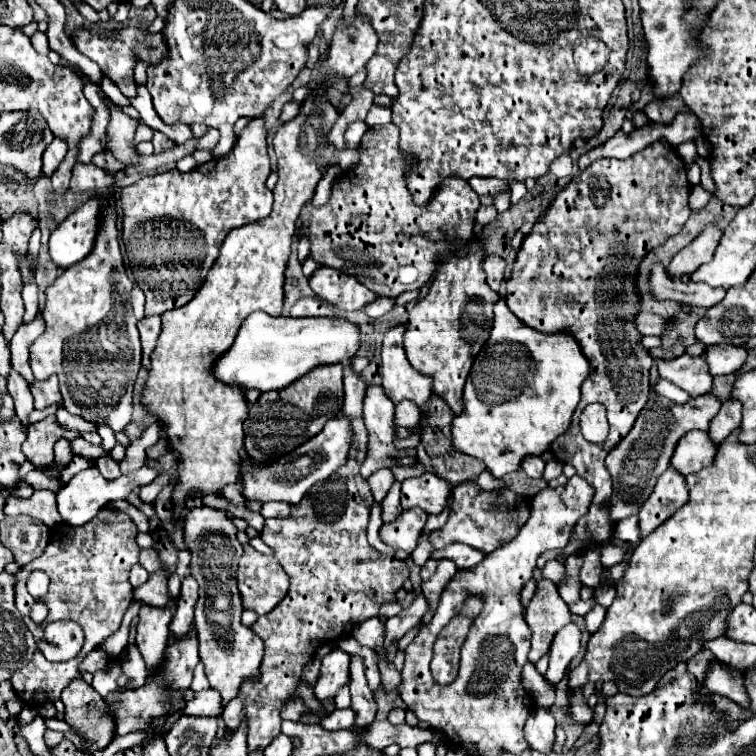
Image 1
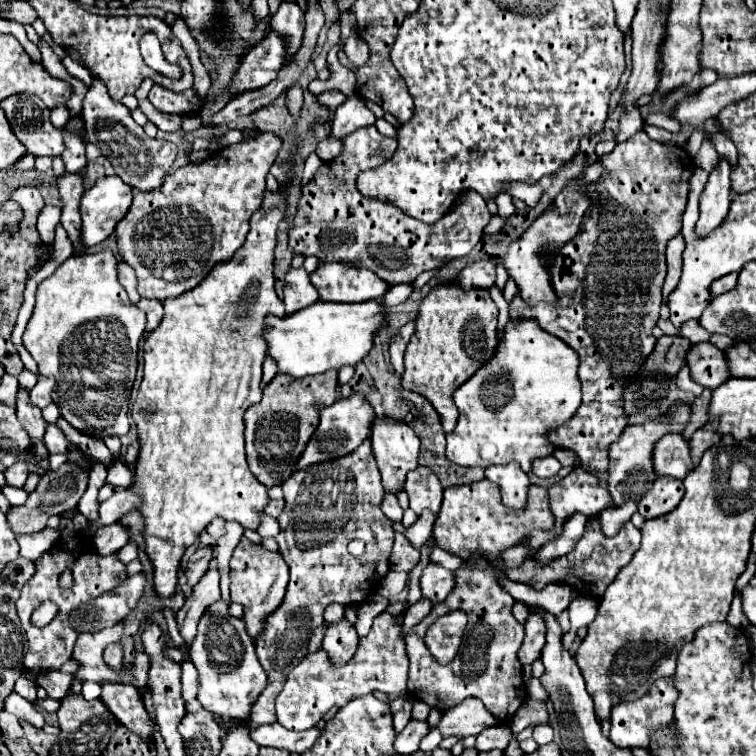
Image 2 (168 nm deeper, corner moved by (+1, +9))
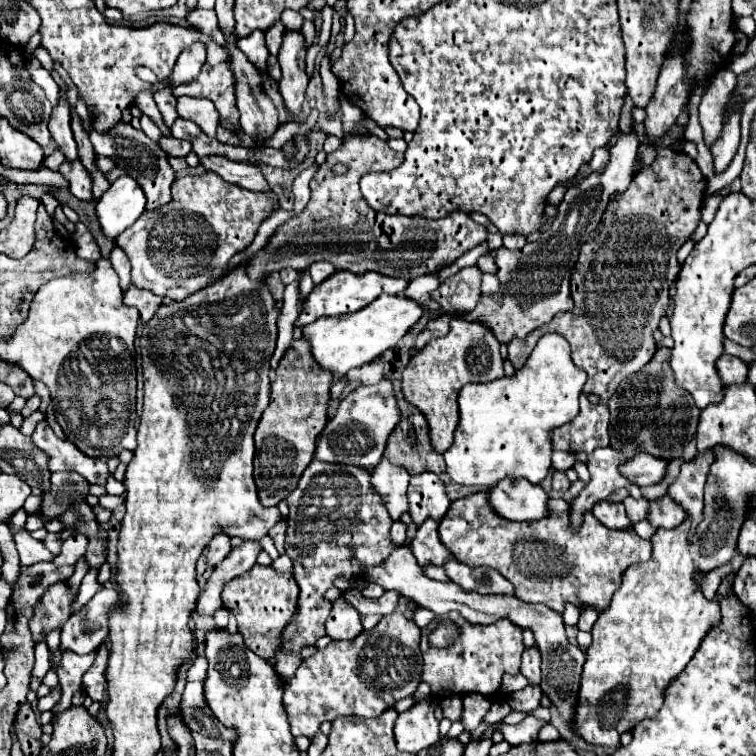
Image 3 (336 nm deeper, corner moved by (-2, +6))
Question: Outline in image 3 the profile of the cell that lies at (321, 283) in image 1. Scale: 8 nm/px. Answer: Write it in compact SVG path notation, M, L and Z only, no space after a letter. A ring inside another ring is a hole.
M336 272L334 276L330 276L322 284L314 286L314 290L306 298L306 302L300 306L300 314L298 314L296 322L294 322L294 326L296 328L306 326L308 322L314 322L316 318L322 318L322 316L352 314L352 312L362 310L364 306L368 306L382 292L386 292L386 294L402 294L406 290L406 286L408 286L408 282L404 282L404 278L390 278L390 276L382 276L382 274L376 274L376 272L368 272L368 274L360 274L360 276L352 274L352 272Z

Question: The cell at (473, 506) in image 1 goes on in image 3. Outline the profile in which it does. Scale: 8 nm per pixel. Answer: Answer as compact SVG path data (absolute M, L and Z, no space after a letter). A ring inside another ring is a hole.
M472 494L466 498L460 498L452 502L450 510L446 516L440 520L440 538L444 546L464 564L468 566L492 566L496 568L504 578L508 578L514 588L516 596L524 602L538 602L544 604L558 614L564 612L566 604L574 604L576 608L582 606L592 606L598 612L604 612L610 606L612 594L618 590L622 582L622 574L628 566L646 562L652 558L652 542L642 540L638 534L630 530L608 530L604 524L596 522L594 514L588 512L582 518L580 528L572 530L570 526L570 504L564 500L550 500L548 502L550 516L538 522L528 522L528 524L518 524L500 518L492 506L488 504L488 494Z

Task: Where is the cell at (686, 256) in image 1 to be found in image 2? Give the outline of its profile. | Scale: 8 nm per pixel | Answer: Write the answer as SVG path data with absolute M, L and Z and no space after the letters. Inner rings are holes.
M723 159L721 165L709 175L709 181L705 185L705 191L701 193L701 215L695 225L697 237L705 237L713 233L723 221L729 211L731 199L731 185L729 185L729 163Z

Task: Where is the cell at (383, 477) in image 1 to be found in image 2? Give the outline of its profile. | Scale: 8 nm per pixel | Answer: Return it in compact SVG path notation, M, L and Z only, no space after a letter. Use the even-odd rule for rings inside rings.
M385 493L385 495L383 495L381 511L383 511L391 521L401 521L401 517L403 517L403 509L399 507L397 497L395 497L395 495L389 495L389 493Z

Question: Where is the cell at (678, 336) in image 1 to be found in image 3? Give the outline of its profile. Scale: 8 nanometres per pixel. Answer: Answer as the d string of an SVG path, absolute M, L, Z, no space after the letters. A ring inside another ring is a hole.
M660 348L654 358L636 374L628 376L610 398L610 446L618 450L628 450L628 456L636 456L636 446L642 446L640 452L650 452L654 458L674 460L680 458L686 444L694 438L700 410L694 404L694 398L678 388L674 374L668 366L668 348Z

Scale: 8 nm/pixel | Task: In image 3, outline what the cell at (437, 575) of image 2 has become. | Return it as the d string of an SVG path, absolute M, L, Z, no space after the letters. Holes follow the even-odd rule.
M452 558L444 564L444 568L450 580L468 592L472 590L478 594L512 594L514 592L514 586L498 570L490 566L470 568L458 562L456 558Z

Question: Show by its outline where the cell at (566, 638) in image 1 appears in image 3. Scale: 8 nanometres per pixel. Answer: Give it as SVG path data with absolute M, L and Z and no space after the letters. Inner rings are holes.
M548 723L546 726L542 727L538 734L538 741L540 742L553 742L559 738L559 732L551 723Z

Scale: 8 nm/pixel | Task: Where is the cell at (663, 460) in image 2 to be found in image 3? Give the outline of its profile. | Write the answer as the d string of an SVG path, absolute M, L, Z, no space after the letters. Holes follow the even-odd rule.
M640 452L632 460L624 462L624 466L620 466L620 474L624 474L624 478L628 478L632 484L642 488L660 482L664 478L666 466L668 466L666 460Z

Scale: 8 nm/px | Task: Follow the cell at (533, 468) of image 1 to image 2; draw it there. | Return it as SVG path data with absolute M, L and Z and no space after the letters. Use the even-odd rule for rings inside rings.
M549 455L549 457L535 459L531 469L533 469L533 473L535 473L537 477L553 477L553 475L557 475L557 471L561 469L561 463L559 463L553 455Z

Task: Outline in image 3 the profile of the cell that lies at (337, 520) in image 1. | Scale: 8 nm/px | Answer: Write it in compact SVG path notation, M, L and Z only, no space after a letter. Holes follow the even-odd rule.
M314 460L308 466L308 470L304 470L296 490L292 490L292 494L288 494L286 502L290 506L288 530L286 530L286 554L294 562L294 578L296 578L298 586L300 586L300 600L298 600L296 618L284 630L284 650L290 650L290 654L284 654L284 652L276 654L278 662L276 662L274 670L280 674L280 678L284 682L288 682L294 676L296 668L300 666L300 662L302 662L300 650L304 646L314 646L314 642L320 636L326 634L324 622L326 622L326 618L330 614L332 604L328 600L324 600L324 592L334 586L332 584L334 578L336 576L356 578L356 576L360 576L360 568L362 566L382 564L388 558L388 554L392 554L392 550L396 548L392 544L392 538L390 538L392 518L388 516L388 510L384 508L380 496L372 490L372 486L370 486L370 472L366 472L364 468L358 468L358 466L336 466L336 464ZM350 546L356 548L354 556L350 556Z

